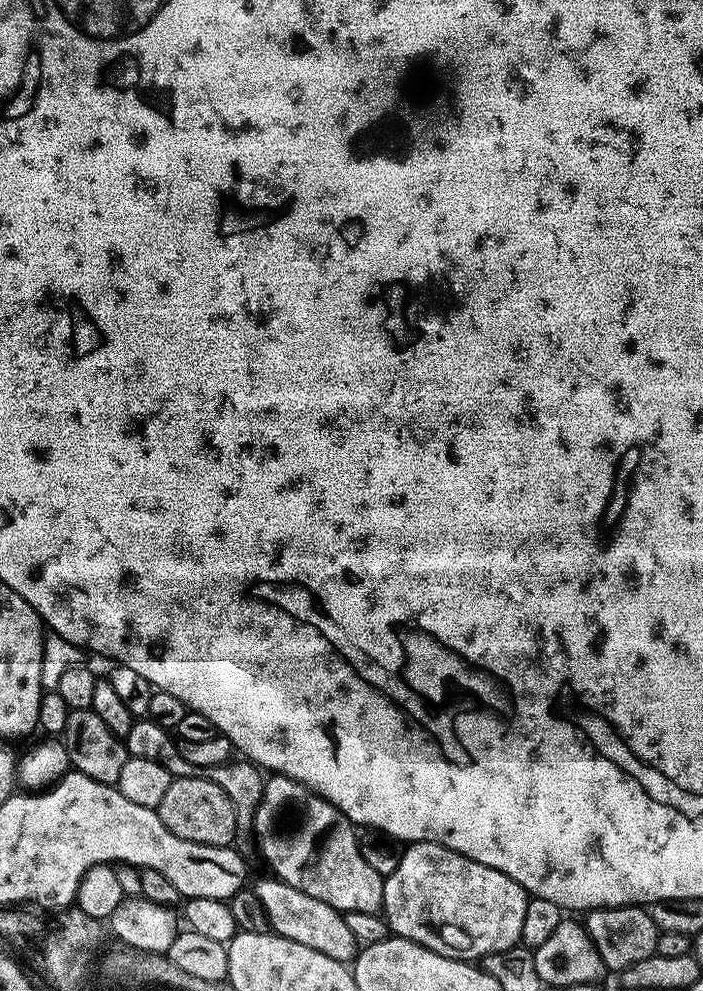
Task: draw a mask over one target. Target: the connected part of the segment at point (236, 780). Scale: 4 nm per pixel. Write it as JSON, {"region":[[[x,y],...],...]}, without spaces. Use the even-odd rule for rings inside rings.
{"region":[[[147,718],[133,719],[132,725],[130,726],[130,734],[123,737],[123,741],[125,748],[128,749],[129,756],[150,758],[154,762],[166,766],[173,777],[203,776],[205,780],[214,782],[214,786],[222,789],[226,794],[226,798],[230,798],[230,802],[236,807],[237,817],[251,817],[255,813],[256,805],[260,802],[260,796],[264,793],[266,780],[262,775],[261,769],[253,764],[251,760],[247,758],[236,758],[231,763],[210,766],[206,769],[202,766],[191,765],[190,762],[186,762],[182,758],[182,755],[179,754],[177,741],[174,739],[173,733],[169,729],[158,726],[153,720]]]}

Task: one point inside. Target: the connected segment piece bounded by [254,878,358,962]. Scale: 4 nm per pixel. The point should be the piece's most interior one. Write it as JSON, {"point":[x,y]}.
{"point":[295,916]}

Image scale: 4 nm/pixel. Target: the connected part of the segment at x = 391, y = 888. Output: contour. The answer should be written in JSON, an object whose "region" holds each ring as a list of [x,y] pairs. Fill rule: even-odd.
{"region":[[[422,840],[409,843],[402,854],[402,862],[398,862],[398,870],[384,877],[382,915],[399,939],[421,944],[451,960],[476,962],[490,952],[501,952],[521,943],[522,921],[528,901],[524,888],[518,886],[514,878],[490,866],[482,866],[446,846]]]}

